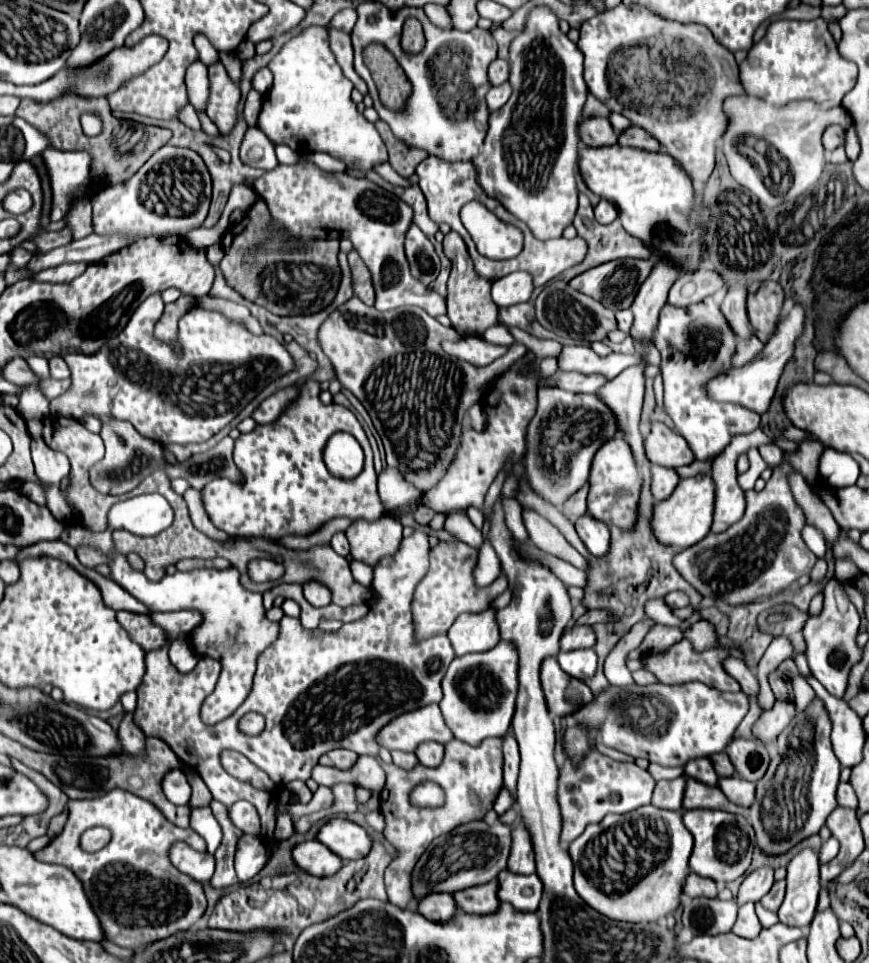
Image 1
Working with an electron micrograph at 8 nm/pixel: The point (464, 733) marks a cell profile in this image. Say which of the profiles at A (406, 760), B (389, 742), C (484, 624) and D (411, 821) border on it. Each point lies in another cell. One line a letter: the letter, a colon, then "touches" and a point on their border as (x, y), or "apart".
A: apart
B: touches (445, 722)
C: touches (479, 652)
D: touches (478, 743)

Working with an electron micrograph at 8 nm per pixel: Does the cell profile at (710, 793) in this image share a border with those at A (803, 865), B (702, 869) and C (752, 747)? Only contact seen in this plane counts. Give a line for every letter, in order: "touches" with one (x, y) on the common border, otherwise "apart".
A: apart
B: touches (717, 809)
C: apart

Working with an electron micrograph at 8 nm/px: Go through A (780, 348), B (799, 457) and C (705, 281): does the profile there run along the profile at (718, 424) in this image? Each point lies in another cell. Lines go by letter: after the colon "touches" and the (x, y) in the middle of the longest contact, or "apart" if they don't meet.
A: touches (728, 401)
B: apart
C: touches (690, 303)

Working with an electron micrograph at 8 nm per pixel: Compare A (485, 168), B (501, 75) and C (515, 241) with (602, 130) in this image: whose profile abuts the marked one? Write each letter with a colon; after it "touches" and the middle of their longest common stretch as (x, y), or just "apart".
A: touches (579, 132)
B: apart
C: apart

